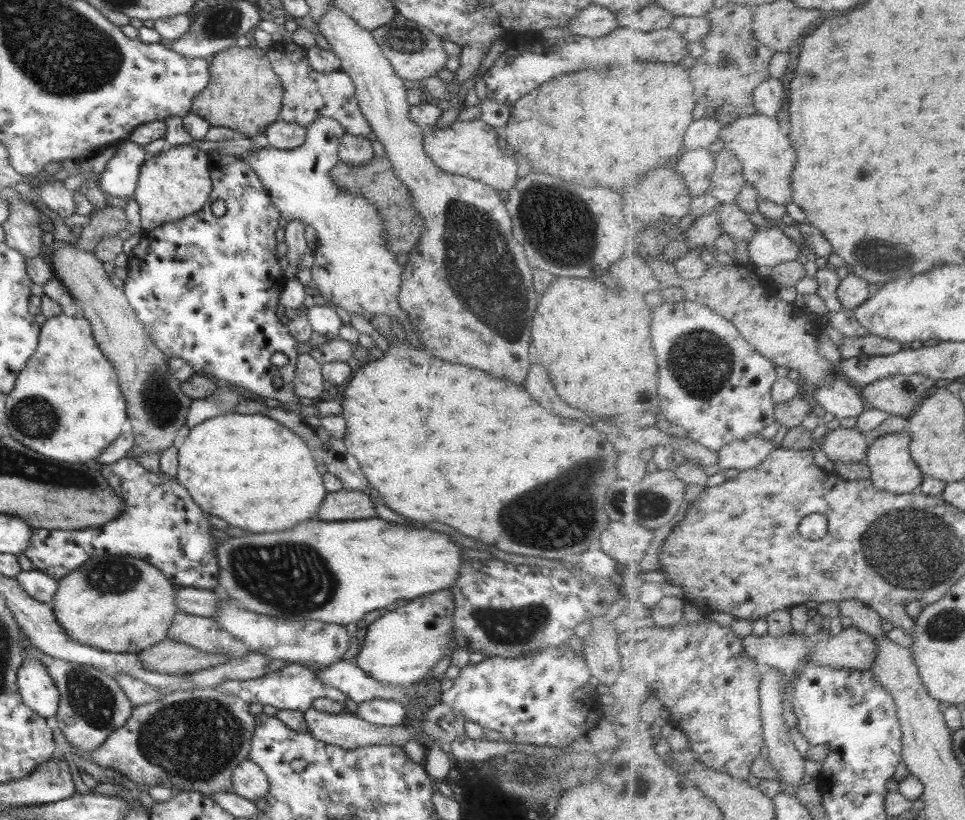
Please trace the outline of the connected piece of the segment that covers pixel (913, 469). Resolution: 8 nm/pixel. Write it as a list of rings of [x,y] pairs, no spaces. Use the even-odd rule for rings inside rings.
[[[901,431],[900,433],[889,433],[871,442],[867,451],[865,462],[870,466],[871,480],[877,488],[897,494],[915,492],[925,478],[920,465],[912,457],[912,437]]]

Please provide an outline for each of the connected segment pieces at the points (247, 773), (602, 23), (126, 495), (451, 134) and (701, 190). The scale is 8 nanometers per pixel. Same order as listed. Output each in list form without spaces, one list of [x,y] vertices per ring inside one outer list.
[[[248,758],[241,760],[233,769],[230,781],[232,792],[251,802],[257,798],[264,798],[268,791],[265,774]]]
[[[591,3],[569,19],[568,25],[563,29],[573,35],[597,38],[609,34],[617,27],[613,12]]]
[[[131,456],[103,465],[99,470],[105,482],[123,501],[121,512],[108,523],[77,530],[31,529],[29,546],[20,556],[31,562],[34,570],[59,581],[84,564],[90,557],[113,555],[143,560],[157,568],[177,587],[217,590],[217,542],[209,533],[205,514],[191,500],[187,490],[175,478],[162,472],[151,473]]]
[[[479,118],[472,121],[453,121],[444,128],[426,128],[423,131],[422,149],[433,161],[433,164],[443,172],[466,176],[473,180],[488,184],[497,190],[511,190],[515,186],[517,176],[515,155],[506,155],[497,145],[497,135],[500,132],[485,124]]]
[[[707,148],[689,149],[674,161],[674,164],[693,197],[709,192],[716,169],[713,152]]]

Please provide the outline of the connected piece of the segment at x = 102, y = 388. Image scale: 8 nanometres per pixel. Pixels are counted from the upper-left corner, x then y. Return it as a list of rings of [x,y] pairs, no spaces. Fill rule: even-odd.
[[[64,313],[46,318],[41,324],[38,332],[38,342],[35,352],[27,359],[24,368],[16,374],[13,388],[6,394],[4,402],[5,416],[8,417],[6,424],[3,426],[3,431],[13,437],[23,446],[43,454],[47,459],[63,461],[65,463],[84,463],[95,460],[96,456],[105,448],[105,445],[111,444],[112,440],[117,438],[117,435],[127,425],[128,418],[125,412],[125,399],[118,387],[117,377],[111,363],[101,354],[98,345],[92,335],[90,324],[83,317],[66,316]]]

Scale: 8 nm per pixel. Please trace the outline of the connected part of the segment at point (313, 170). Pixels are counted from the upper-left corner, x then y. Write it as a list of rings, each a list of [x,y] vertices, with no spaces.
[[[319,117],[313,120],[312,123],[308,124],[306,130],[306,139],[303,141],[301,146],[297,146],[297,148],[289,149],[289,150],[277,150],[275,148],[259,148],[252,153],[249,153],[244,159],[246,165],[249,167],[249,170],[253,172],[253,174],[257,175],[259,182],[261,182],[261,186],[265,189],[267,196],[269,196],[273,207],[277,209],[277,213],[279,213],[279,217],[283,218],[285,222],[291,222],[292,220],[300,220],[301,224],[304,226],[311,226],[313,230],[315,230],[315,238],[319,240],[319,244],[316,244],[314,251],[314,263],[310,268],[311,272],[311,284],[314,284],[314,288],[317,289],[317,298],[320,300],[327,300],[327,302],[331,302],[335,306],[339,306],[339,308],[343,308],[345,312],[349,314],[359,314],[361,318],[367,318],[370,320],[376,314],[382,314],[383,316],[388,316],[390,318],[394,318],[399,320],[402,323],[405,330],[411,331],[413,336],[416,336],[416,332],[412,330],[412,324],[410,324],[409,319],[407,318],[407,313],[404,310],[399,308],[399,304],[396,299],[397,291],[399,290],[399,285],[401,282],[400,276],[402,273],[401,267],[401,258],[397,257],[392,252],[388,251],[388,248],[384,245],[384,232],[382,229],[381,219],[378,215],[377,211],[375,211],[375,207],[373,205],[367,203],[367,198],[363,198],[362,196],[356,196],[352,193],[346,192],[346,190],[341,190],[337,188],[332,180],[329,178],[329,171],[333,166],[339,162],[338,160],[338,149],[339,140],[343,137],[344,131],[340,128],[340,124],[333,119],[327,117]]]

